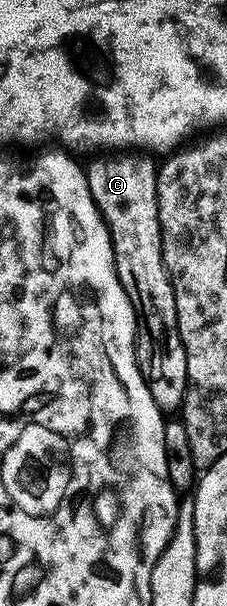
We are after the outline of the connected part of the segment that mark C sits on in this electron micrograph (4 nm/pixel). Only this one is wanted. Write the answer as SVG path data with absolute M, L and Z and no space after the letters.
M144 151L113 153L116 153L113 157L96 157L92 162L87 162L90 195L104 216L112 240L116 274L136 312L136 361L144 375L146 387L161 411L179 410L188 386L186 351L178 335L174 287L162 259L156 194L158 165Z

